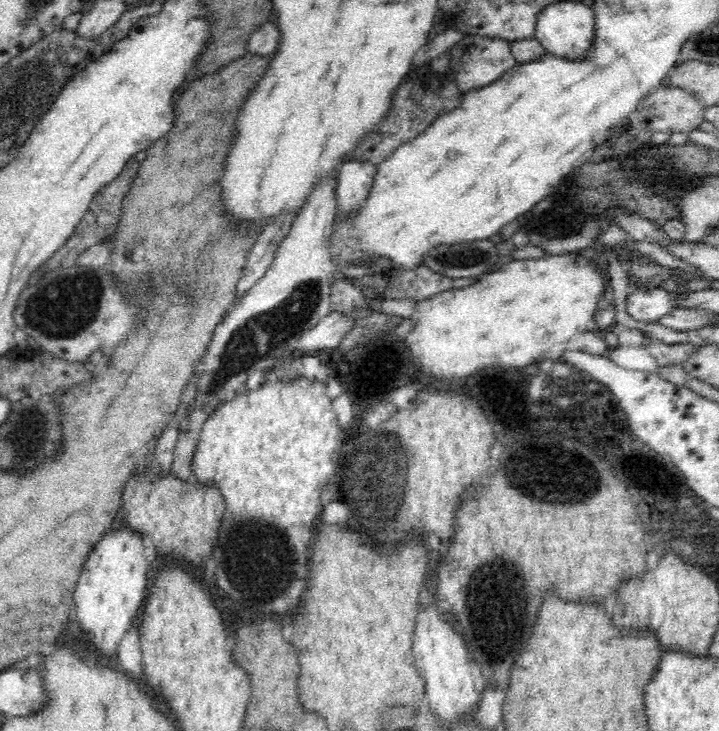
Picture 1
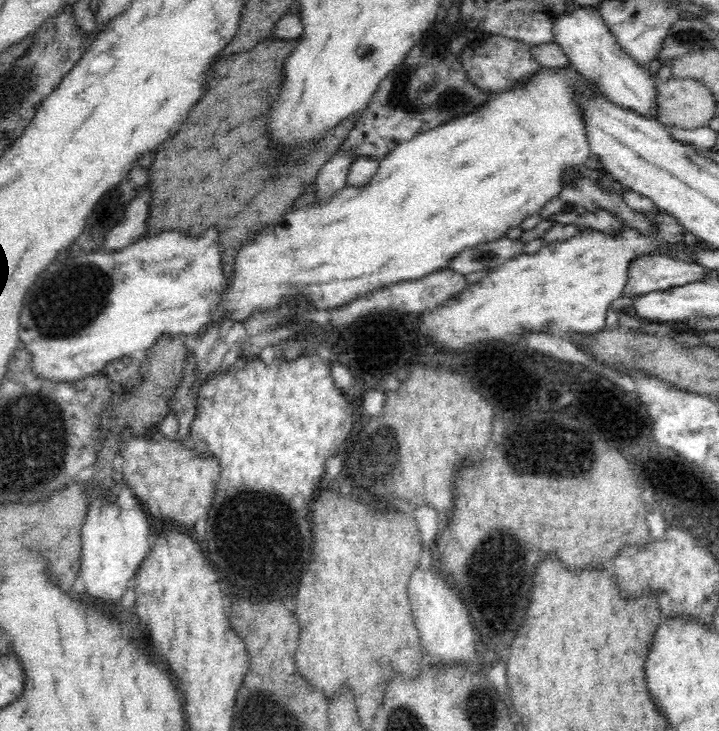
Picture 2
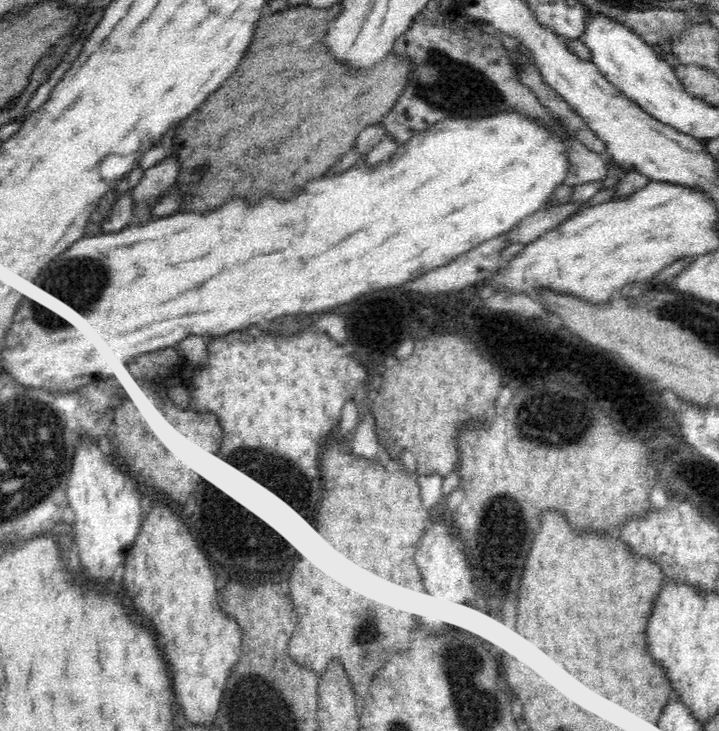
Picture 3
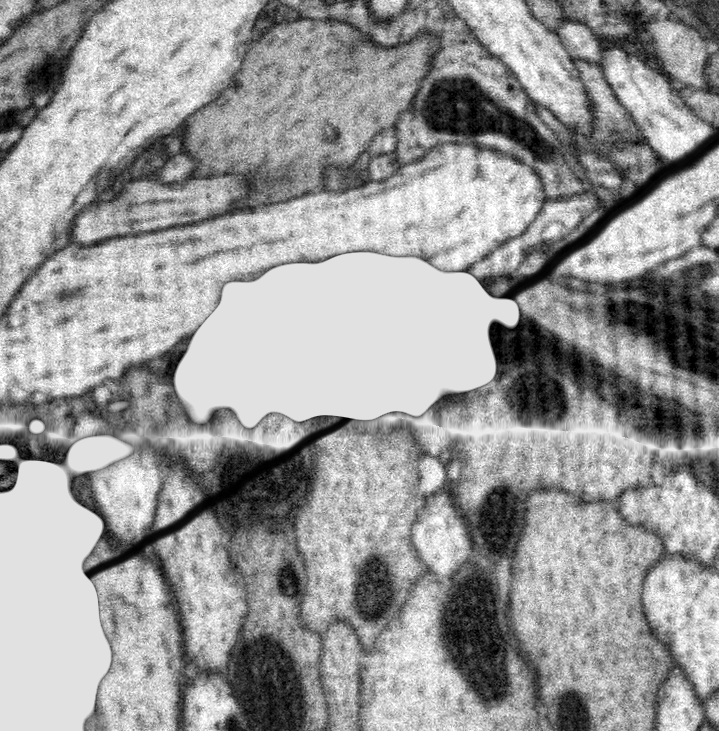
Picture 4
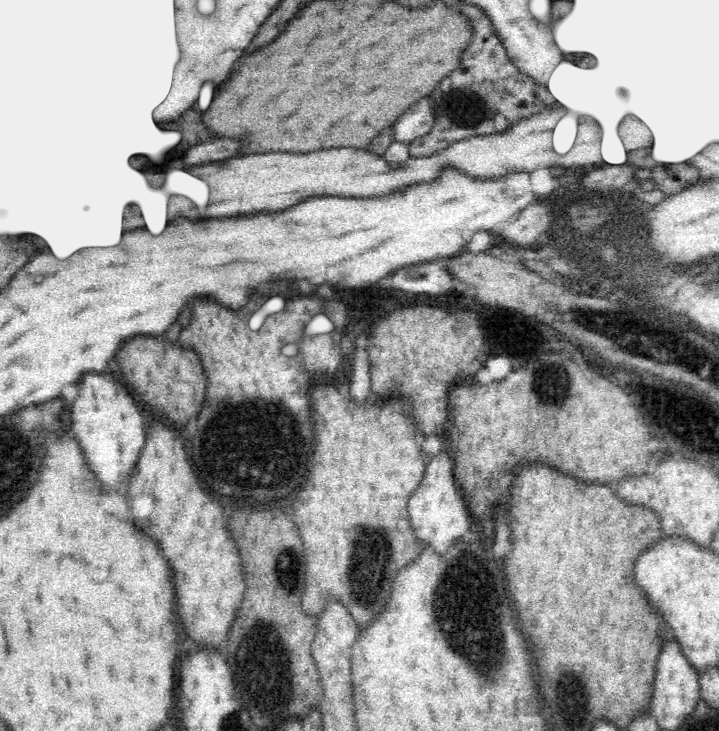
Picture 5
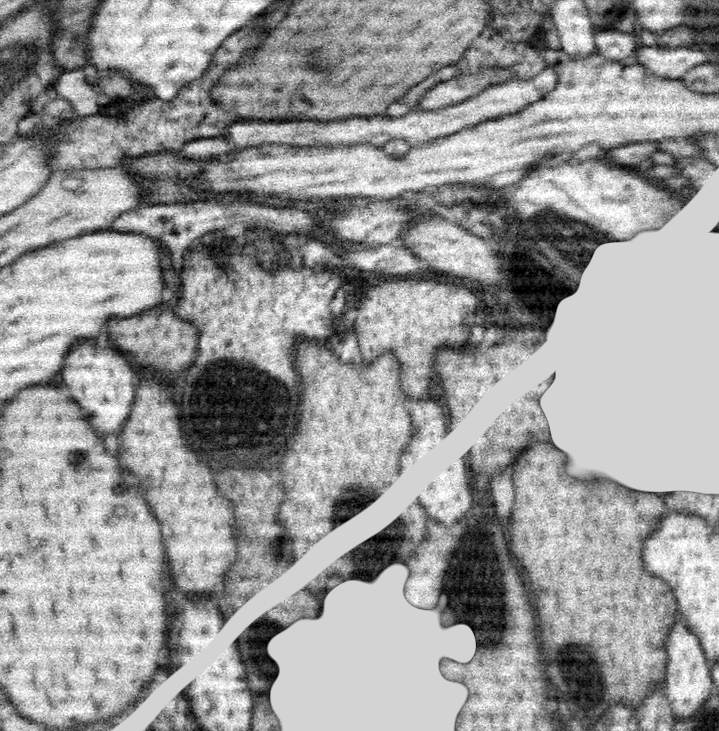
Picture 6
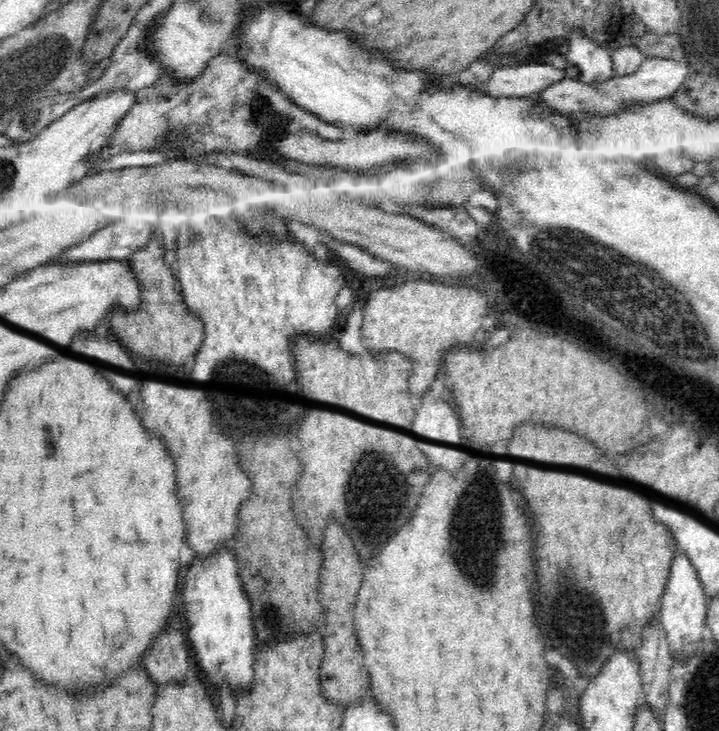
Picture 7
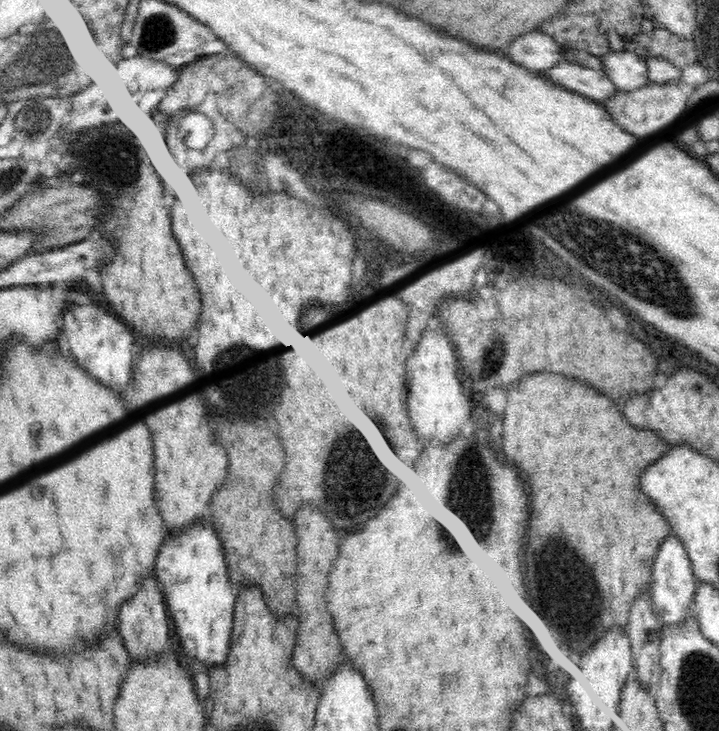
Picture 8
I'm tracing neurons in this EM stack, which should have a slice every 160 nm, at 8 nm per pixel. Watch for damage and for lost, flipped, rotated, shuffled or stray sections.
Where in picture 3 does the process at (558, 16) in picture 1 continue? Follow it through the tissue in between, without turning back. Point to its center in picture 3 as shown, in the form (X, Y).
(631, 65)

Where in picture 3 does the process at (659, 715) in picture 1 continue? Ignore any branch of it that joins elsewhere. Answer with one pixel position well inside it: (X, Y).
(707, 644)

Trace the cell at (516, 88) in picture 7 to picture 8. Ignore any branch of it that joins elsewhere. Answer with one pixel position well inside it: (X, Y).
(598, 86)

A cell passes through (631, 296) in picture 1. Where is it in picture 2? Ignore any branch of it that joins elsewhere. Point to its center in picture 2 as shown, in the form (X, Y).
(706, 298)

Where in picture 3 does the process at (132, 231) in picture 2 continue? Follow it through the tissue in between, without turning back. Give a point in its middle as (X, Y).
(154, 184)

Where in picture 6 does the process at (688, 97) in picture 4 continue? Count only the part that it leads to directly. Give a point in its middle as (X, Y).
(704, 78)

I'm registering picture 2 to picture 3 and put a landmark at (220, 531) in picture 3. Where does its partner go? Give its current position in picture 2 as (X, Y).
(227, 521)

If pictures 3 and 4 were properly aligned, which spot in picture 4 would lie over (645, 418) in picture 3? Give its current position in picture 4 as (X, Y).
(627, 417)

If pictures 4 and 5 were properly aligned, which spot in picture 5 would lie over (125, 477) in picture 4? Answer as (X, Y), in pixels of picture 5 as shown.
(110, 465)

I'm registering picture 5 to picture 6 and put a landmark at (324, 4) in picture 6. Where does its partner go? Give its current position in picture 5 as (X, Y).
(332, 13)

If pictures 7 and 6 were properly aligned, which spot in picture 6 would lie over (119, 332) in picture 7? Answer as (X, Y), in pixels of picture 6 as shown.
(113, 313)

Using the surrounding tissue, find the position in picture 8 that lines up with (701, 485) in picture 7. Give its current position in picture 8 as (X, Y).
(707, 458)

